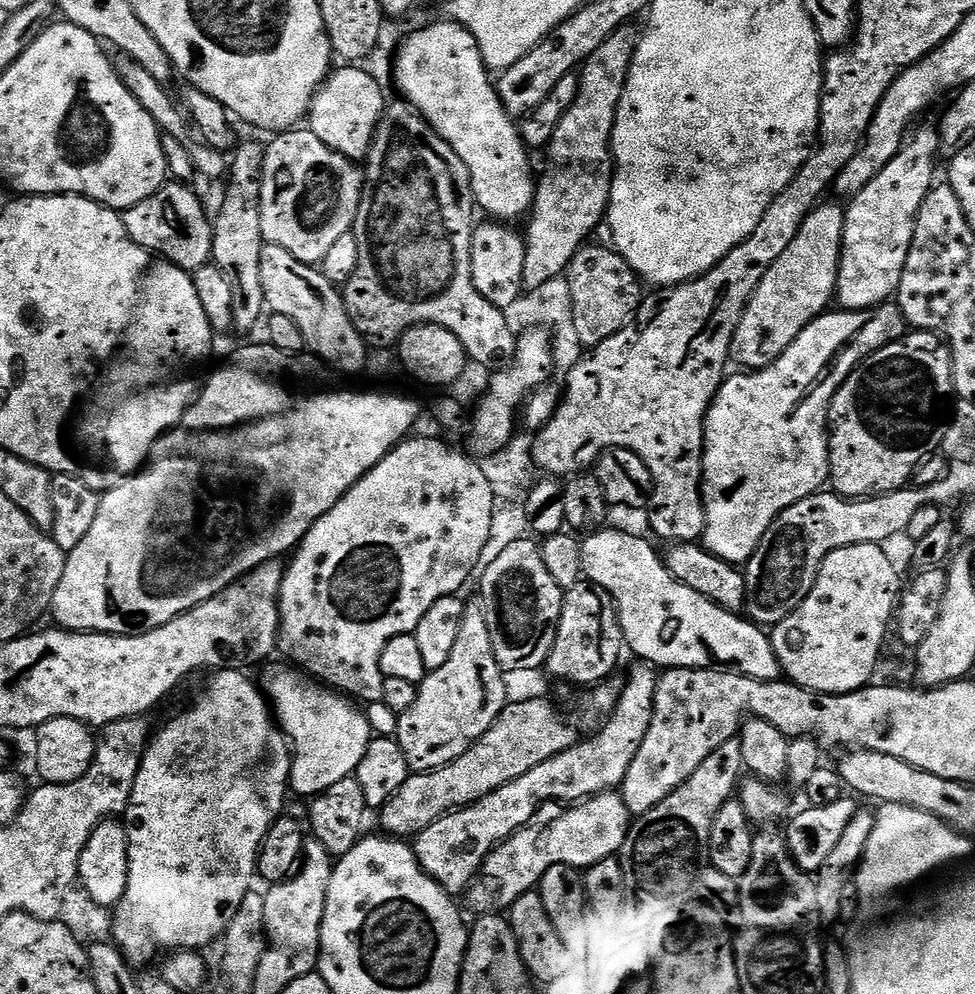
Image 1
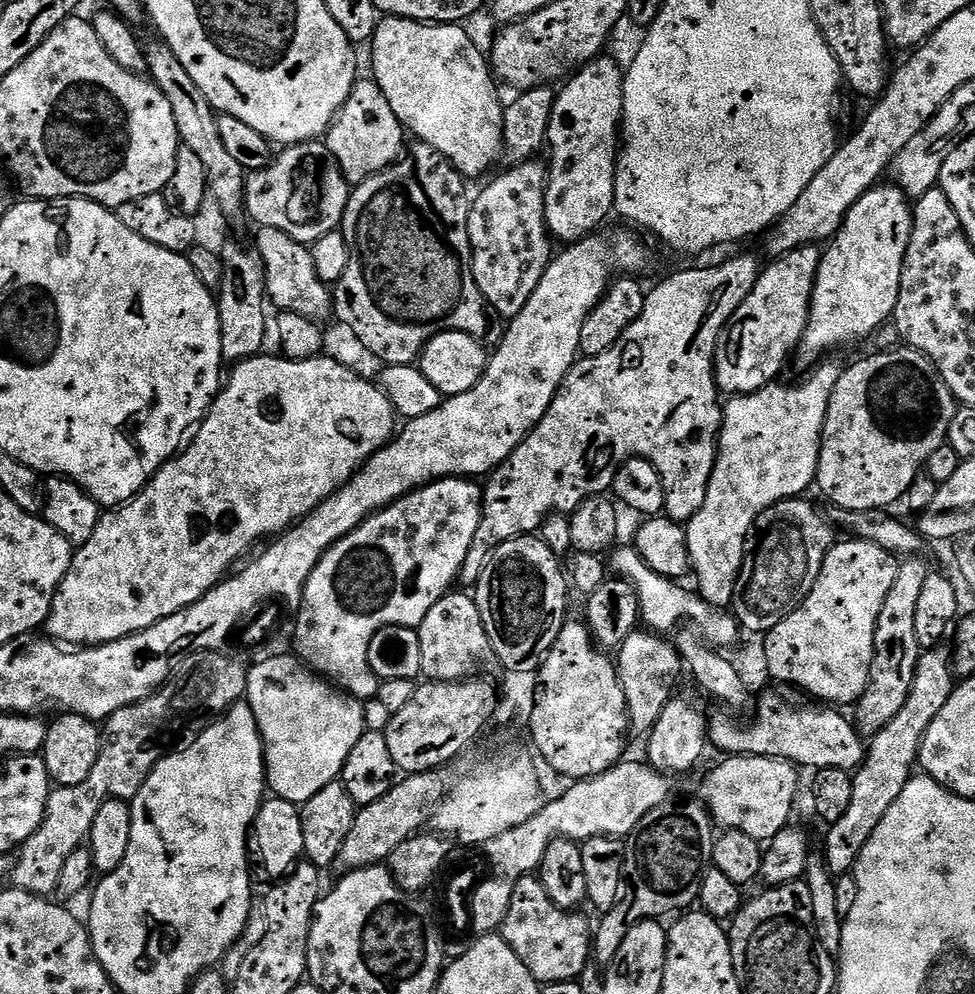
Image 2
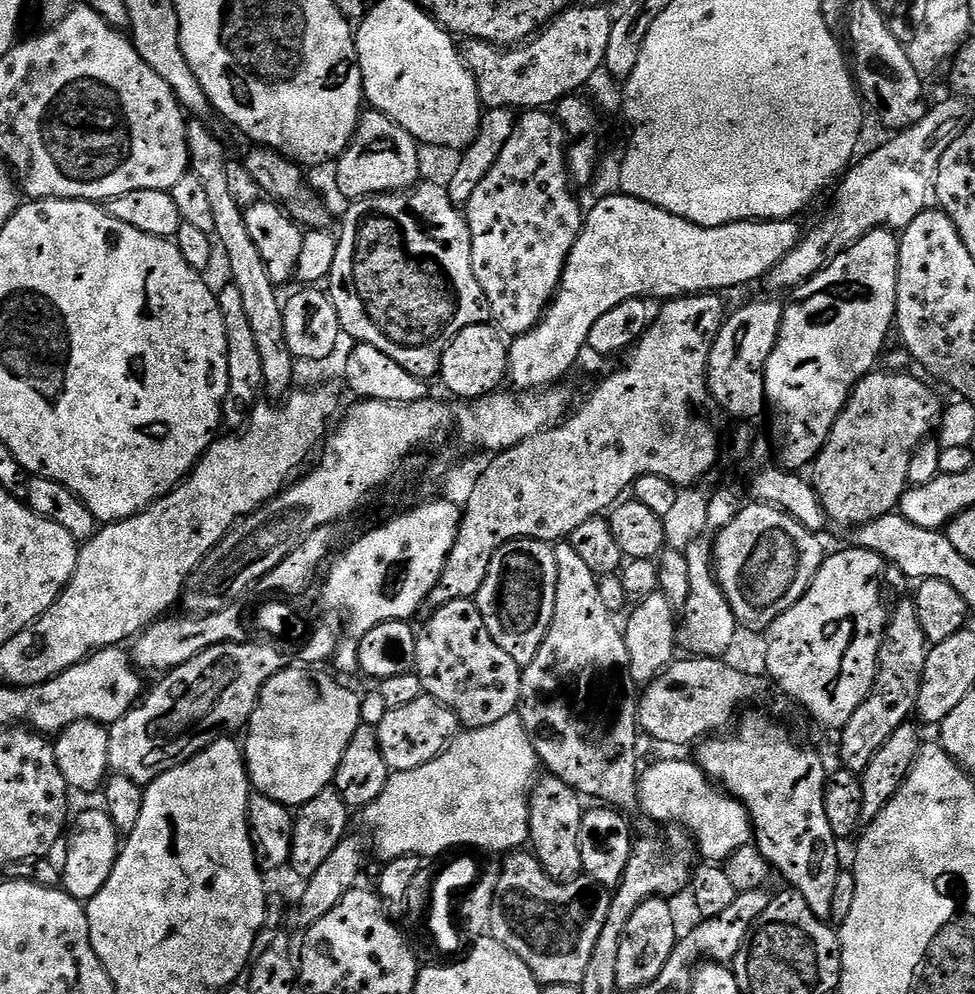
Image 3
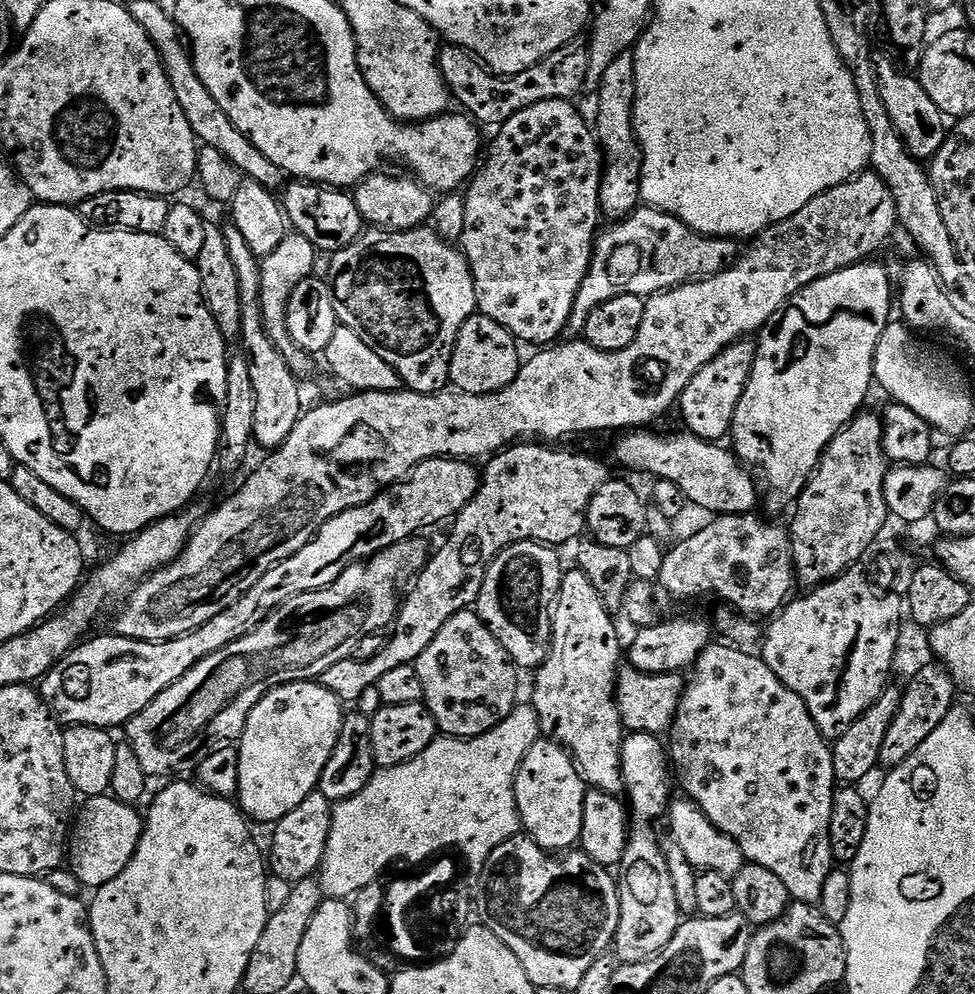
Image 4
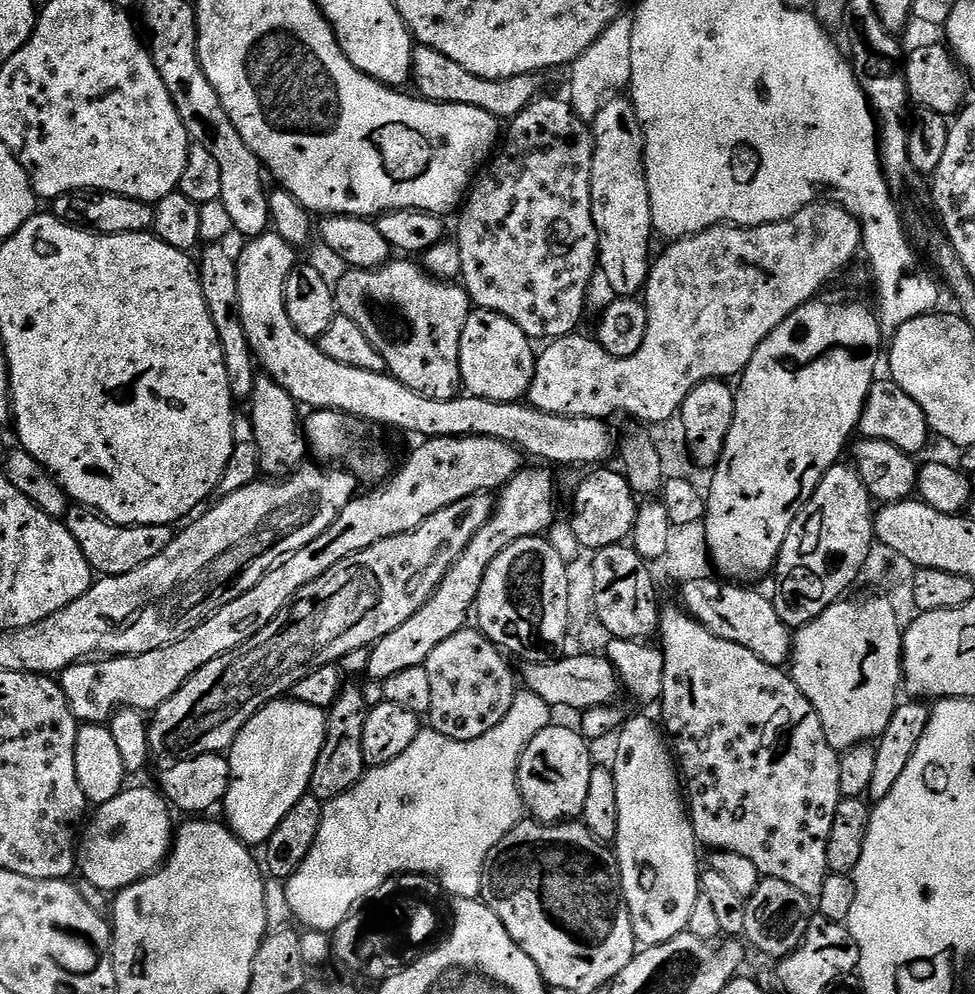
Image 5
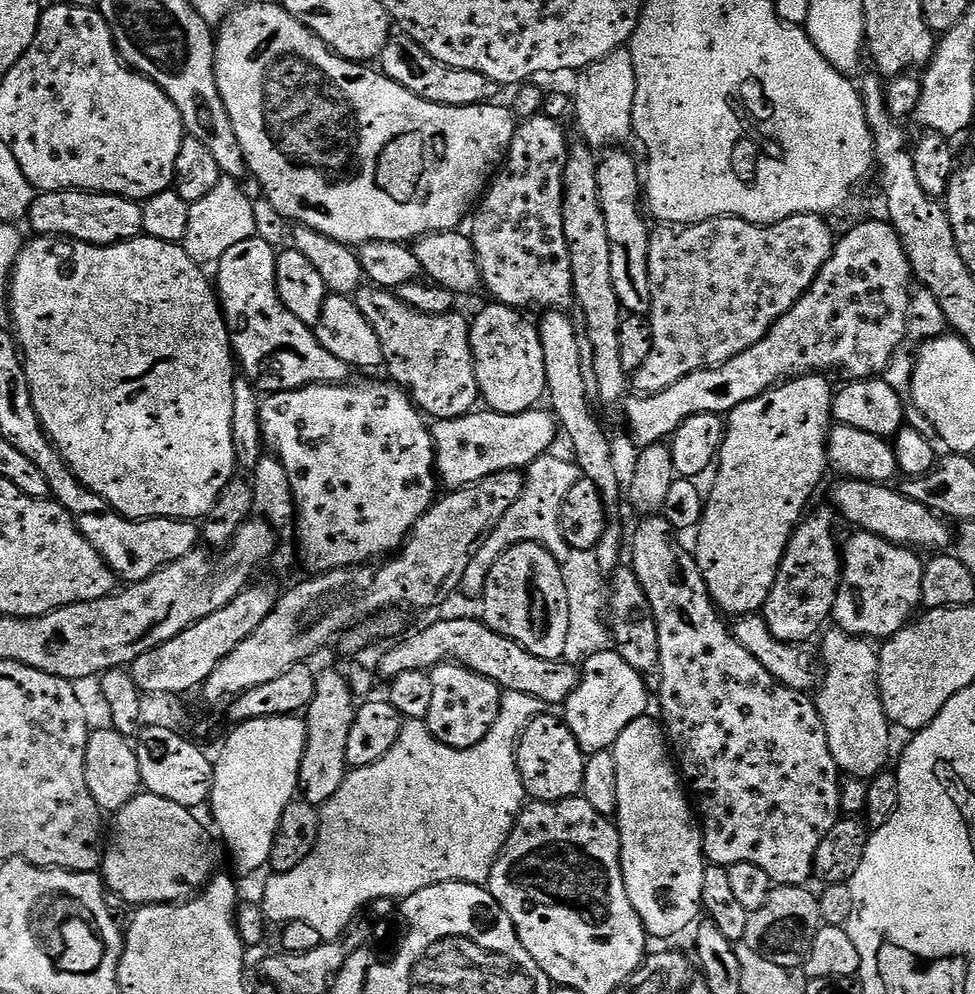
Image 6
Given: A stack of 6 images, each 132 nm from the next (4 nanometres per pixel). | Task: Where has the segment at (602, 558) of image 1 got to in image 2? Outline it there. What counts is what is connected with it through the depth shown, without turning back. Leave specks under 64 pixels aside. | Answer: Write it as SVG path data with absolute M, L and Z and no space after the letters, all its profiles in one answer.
M617 547L611 553L610 559L612 559L612 564L610 560L611 571L613 568L616 571L613 573L617 577L627 580L634 586L640 603L640 620L648 623L645 625L651 631L657 634L672 634L685 622L691 622L699 629L708 644L720 650L728 650L726 649L728 647L731 649L741 639L742 628L735 615L727 616L729 614L727 611L713 608L695 591L687 592L683 588L685 586L683 583L668 580L662 574L654 574L654 570L650 570L650 566L646 566L646 562L636 552L635 547Z

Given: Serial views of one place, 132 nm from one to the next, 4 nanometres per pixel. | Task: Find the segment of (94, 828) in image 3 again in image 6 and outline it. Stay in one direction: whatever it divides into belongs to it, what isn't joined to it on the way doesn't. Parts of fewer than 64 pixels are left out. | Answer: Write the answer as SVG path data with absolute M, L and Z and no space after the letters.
M145 791L115 813L116 829L111 829L106 844L102 879L113 893L117 892L131 906L146 904L174 904L185 898L192 898L207 885L213 875L216 860L212 857L212 844L204 833L204 828L195 820L187 808L178 806L166 798Z

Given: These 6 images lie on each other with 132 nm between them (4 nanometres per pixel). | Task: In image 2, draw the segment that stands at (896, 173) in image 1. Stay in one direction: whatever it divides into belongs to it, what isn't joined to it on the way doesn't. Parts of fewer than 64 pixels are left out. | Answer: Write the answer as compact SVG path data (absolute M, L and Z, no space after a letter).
M898 186L884 187L872 188L854 202L844 225L827 245L828 252L826 248L820 257L808 325L798 345L798 356L800 352L800 360L807 366L815 365L823 352L854 340L864 340L875 328L893 319L904 255L912 233L913 205L908 193Z

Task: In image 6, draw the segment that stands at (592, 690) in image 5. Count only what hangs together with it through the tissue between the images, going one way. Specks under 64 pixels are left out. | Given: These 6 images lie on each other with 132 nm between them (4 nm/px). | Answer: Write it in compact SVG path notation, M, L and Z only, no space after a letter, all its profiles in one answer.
M440 620L421 632L405 635L380 660L378 672L381 677L393 678L406 674L406 670L422 670L428 672L438 664L459 662L470 670L490 678L504 692L530 694L530 698L538 698L545 706L563 705L564 701L574 694L580 681L577 665L569 664L567 660L547 660L538 658L538 654L530 654L518 642L498 634L484 623L476 620Z

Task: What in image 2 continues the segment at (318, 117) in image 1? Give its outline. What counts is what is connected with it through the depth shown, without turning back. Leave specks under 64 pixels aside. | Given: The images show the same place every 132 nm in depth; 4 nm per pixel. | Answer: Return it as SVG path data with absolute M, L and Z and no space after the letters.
M357 79L350 98L346 98L342 110L336 115L332 127L326 133L326 143L330 154L338 162L342 174L352 186L386 170L406 152L404 125L400 123L394 110L390 110L390 102L386 102L386 94L382 94L375 79L367 79Z

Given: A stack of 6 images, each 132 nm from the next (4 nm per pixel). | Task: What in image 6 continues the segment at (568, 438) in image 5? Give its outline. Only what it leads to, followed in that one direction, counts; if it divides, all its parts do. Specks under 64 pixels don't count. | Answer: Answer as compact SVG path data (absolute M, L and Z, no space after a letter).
M257 234L246 238L246 242L238 242L218 261L215 269L214 287L218 293L220 310L228 324L228 334L232 337L232 350L243 375L251 380L261 393L289 392L306 387L307 384L342 384L349 379L350 369L346 362L338 362L330 350L326 350L318 342L315 331L303 324L282 302L276 285L277 249L272 249L268 240Z

